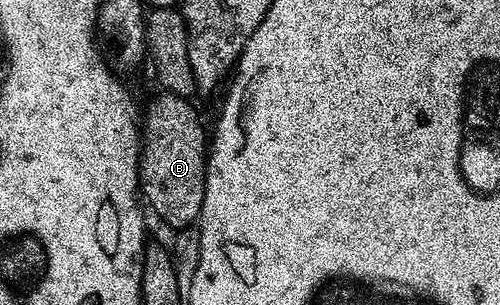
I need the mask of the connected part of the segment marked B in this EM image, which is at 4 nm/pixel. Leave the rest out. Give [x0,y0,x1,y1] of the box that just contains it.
[139,94,209,230]

